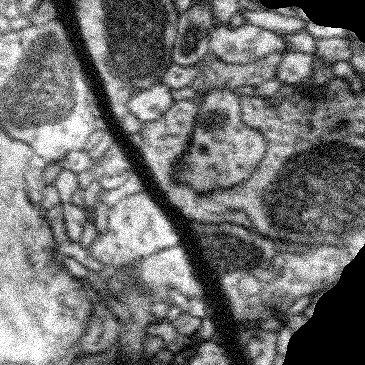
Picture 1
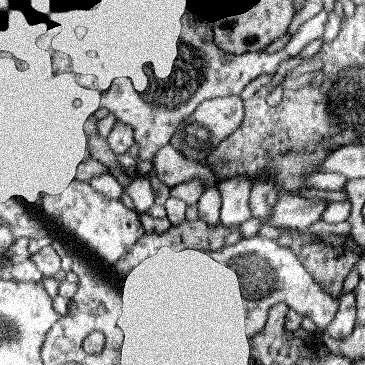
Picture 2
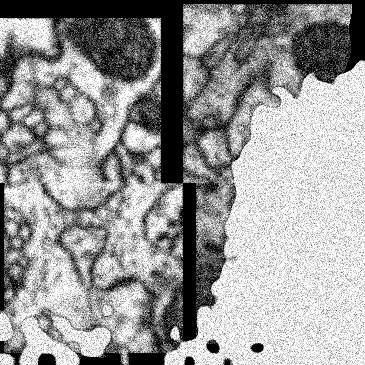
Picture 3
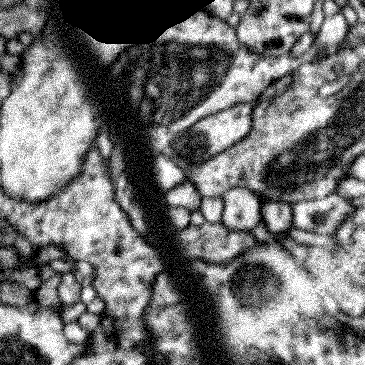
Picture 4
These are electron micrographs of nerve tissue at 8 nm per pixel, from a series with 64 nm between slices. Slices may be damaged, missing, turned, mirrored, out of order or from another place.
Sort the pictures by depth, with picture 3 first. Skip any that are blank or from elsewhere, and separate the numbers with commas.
3, 2, 4, 1

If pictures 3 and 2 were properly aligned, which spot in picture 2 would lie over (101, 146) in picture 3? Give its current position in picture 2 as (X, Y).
(137, 178)

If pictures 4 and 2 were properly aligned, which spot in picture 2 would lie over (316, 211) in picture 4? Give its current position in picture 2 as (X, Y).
(304, 206)

